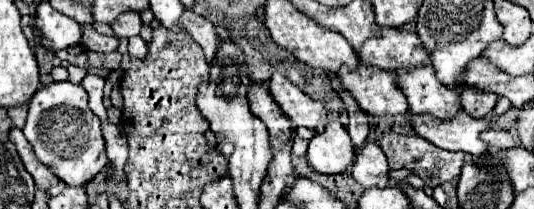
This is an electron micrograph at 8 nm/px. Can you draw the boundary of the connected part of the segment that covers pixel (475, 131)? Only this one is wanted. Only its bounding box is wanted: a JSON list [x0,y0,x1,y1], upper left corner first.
[409,112,509,160]

